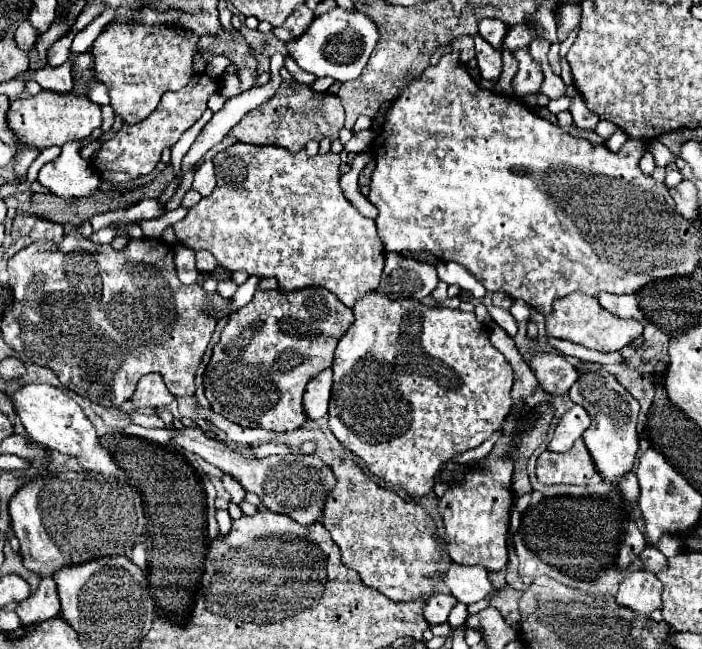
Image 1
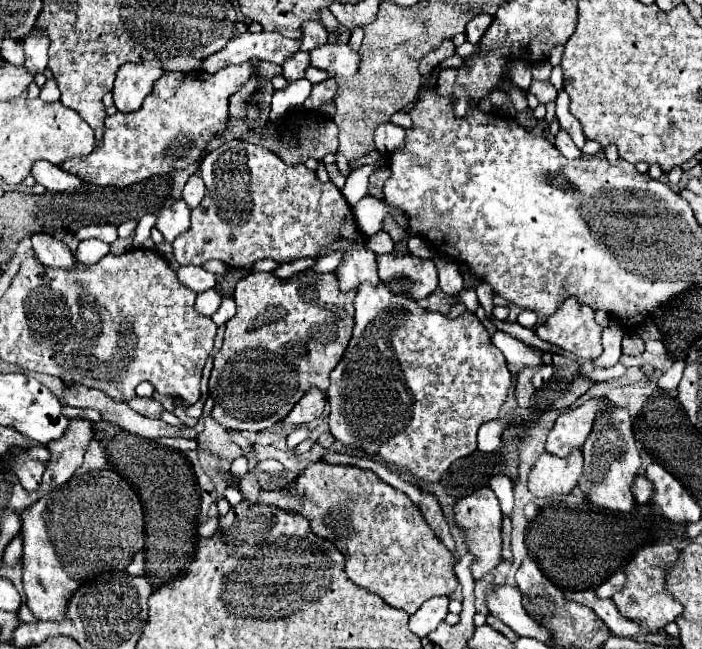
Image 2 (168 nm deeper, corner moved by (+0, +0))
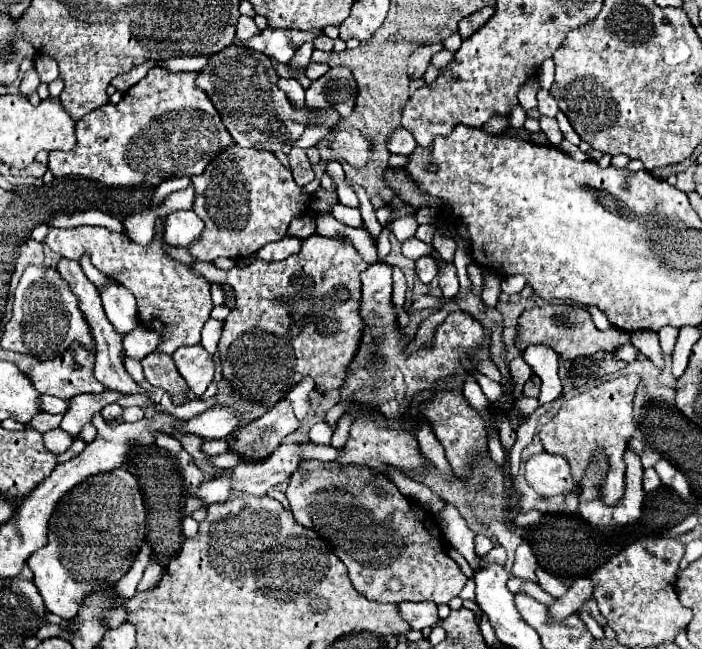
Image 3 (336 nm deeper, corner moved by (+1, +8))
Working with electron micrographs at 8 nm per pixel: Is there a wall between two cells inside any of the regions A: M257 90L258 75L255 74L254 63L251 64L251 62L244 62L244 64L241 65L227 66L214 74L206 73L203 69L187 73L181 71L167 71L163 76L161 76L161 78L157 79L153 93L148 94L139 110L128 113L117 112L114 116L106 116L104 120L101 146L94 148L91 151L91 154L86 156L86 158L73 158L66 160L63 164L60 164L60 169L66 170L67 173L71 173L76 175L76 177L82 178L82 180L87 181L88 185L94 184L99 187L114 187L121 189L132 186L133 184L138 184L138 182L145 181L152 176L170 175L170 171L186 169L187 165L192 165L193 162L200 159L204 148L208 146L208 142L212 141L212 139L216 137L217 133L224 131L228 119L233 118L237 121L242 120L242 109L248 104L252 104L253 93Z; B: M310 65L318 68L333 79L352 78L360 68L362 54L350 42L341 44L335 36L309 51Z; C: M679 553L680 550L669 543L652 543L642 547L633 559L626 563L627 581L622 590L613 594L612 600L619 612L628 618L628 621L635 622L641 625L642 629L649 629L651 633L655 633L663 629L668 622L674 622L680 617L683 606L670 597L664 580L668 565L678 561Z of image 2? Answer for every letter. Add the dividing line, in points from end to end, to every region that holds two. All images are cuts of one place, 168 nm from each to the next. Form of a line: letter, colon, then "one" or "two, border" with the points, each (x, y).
A: two, border (254, 73), (228, 100), (228, 115), (230, 117)
B: one
C: one

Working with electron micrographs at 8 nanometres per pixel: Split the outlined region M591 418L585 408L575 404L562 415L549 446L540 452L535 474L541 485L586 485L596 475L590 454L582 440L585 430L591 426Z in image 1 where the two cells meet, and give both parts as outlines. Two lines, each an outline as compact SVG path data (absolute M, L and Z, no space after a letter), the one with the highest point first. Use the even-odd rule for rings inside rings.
M575 404L562 415L547 449L558 453L569 451L574 442L582 438L585 430L589 429L591 422L592 420L585 408Z
M582 438L565 453L544 448L537 459L535 474L541 485L586 485L596 475Z

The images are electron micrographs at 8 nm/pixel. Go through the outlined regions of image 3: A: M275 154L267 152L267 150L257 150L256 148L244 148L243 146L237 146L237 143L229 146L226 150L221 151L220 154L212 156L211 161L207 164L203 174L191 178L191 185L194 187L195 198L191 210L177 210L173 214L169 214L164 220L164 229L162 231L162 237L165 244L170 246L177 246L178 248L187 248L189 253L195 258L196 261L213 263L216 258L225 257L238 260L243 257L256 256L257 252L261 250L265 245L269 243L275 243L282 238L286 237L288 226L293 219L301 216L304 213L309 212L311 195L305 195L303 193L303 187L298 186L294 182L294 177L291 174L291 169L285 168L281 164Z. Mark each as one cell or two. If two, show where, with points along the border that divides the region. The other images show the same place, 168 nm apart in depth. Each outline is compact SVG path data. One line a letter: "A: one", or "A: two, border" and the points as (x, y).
A: two, border (191, 208), (203, 222), (203, 229), (198, 239), (189, 248)

